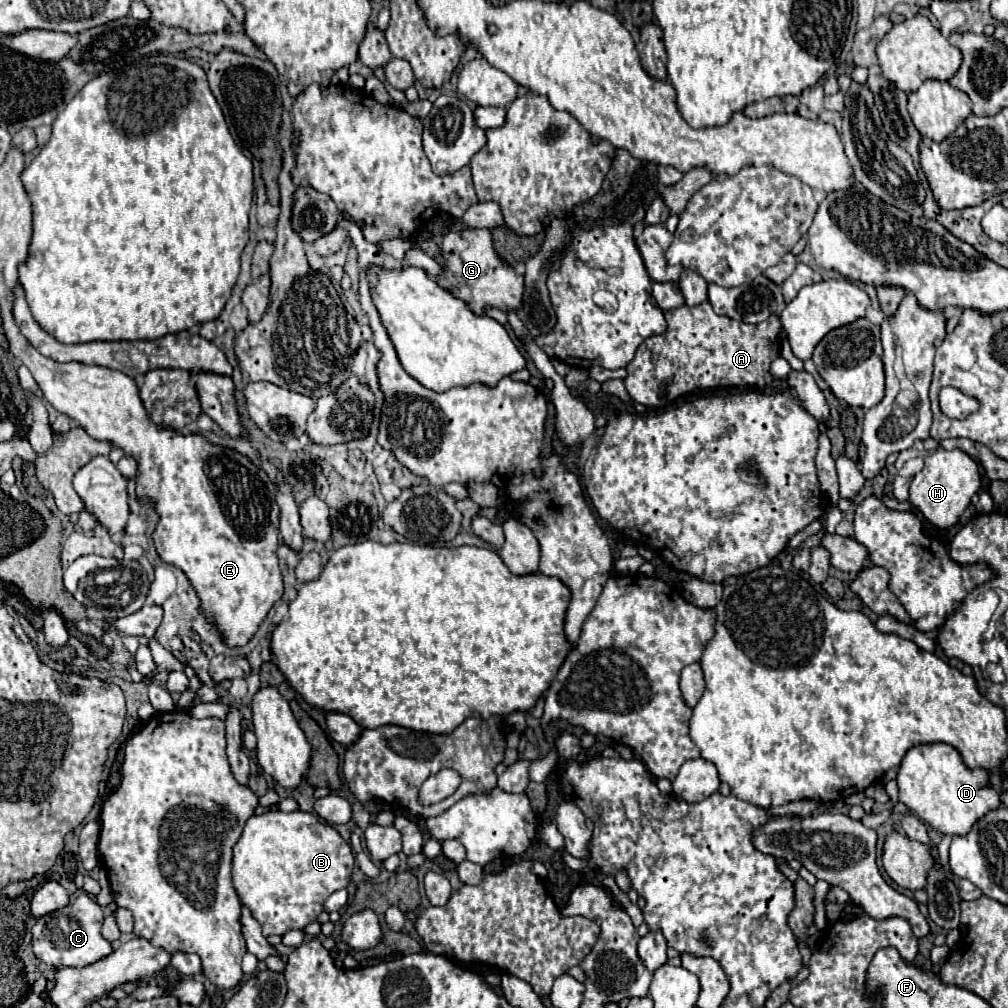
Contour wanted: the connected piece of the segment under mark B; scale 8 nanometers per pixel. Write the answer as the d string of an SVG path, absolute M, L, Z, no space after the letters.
M273 810L273 812L265 812L261 816L251 816L247 820L247 826L239 838L239 842L233 846L233 888L239 896L239 900L251 910L253 918L263 926L263 936L271 936L271 934L279 934L283 936L285 932L293 930L293 928L305 928L309 922L315 922L317 916L323 912L323 902L337 890L341 888L347 888L349 880L351 880L351 870L353 870L353 864L355 864L355 858L353 858L353 852L349 848L349 844L339 836L339 832L329 826L327 822L323 822L321 818L309 814L309 812L301 812L301 810L295 810L295 812L281 812L281 810Z

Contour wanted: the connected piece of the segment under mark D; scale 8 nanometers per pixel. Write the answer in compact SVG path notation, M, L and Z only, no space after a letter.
M919 744L913 746L897 772L899 802L903 802L919 820L941 834L967 834L971 826L1001 804L999 792L989 786L983 770L965 768L959 752L949 744Z

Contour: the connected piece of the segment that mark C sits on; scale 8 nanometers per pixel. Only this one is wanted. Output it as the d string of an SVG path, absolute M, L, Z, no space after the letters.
M81 894L75 902L71 902L63 910L57 910L37 920L37 924L31 930L33 932L33 954L41 962L55 966L55 968L89 966L113 952L111 944L99 934L101 924L103 924L103 912L99 904L91 900L87 894Z

